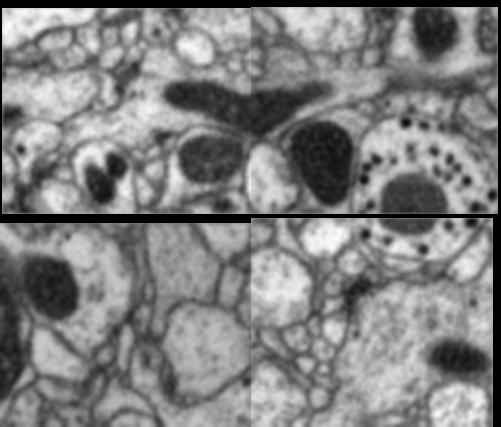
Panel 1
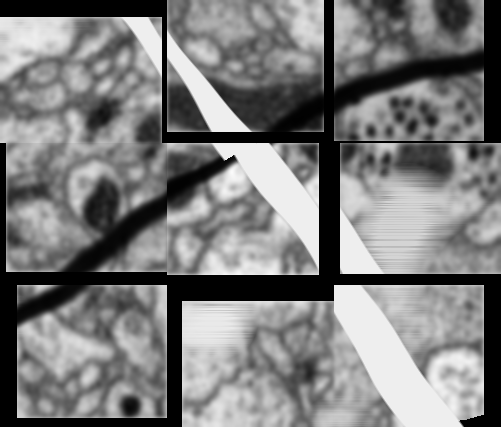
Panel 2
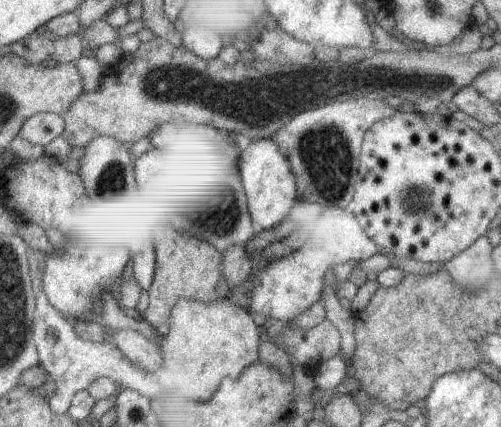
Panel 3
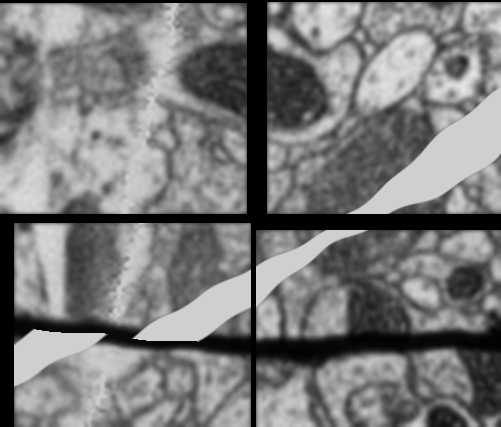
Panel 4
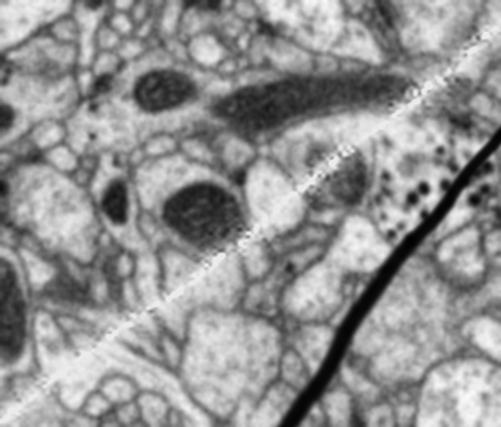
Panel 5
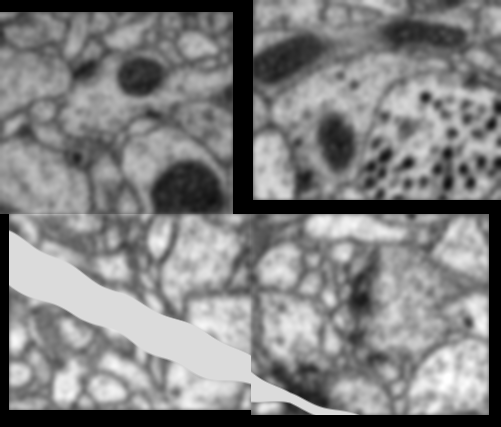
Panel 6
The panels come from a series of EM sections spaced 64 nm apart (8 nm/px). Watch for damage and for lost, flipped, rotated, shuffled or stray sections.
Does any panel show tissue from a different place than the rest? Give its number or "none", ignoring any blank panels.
4

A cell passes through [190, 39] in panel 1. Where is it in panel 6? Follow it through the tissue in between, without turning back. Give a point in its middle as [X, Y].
[194, 45]

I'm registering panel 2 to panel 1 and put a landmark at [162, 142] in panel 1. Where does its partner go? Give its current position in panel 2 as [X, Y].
[154, 154]

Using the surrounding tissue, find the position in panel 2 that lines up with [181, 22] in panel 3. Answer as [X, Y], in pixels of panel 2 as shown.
[185, 32]

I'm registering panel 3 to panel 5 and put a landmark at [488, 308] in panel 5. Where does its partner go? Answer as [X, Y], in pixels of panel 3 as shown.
[493, 321]

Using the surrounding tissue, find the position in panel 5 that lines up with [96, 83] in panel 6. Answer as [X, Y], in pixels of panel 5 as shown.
[105, 101]

